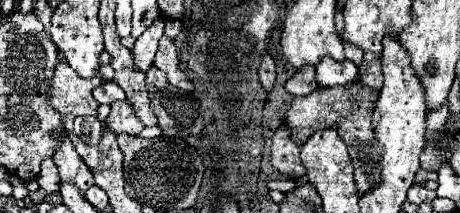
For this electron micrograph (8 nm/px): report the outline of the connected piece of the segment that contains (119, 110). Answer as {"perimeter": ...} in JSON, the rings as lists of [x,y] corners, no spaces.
{"perimeter":[[[127,99],[111,105],[111,113],[107,117],[107,125],[115,133],[129,133],[129,135],[139,135],[143,131],[143,127],[145,127],[139,121],[139,117],[135,115],[133,107],[127,103]]]}

